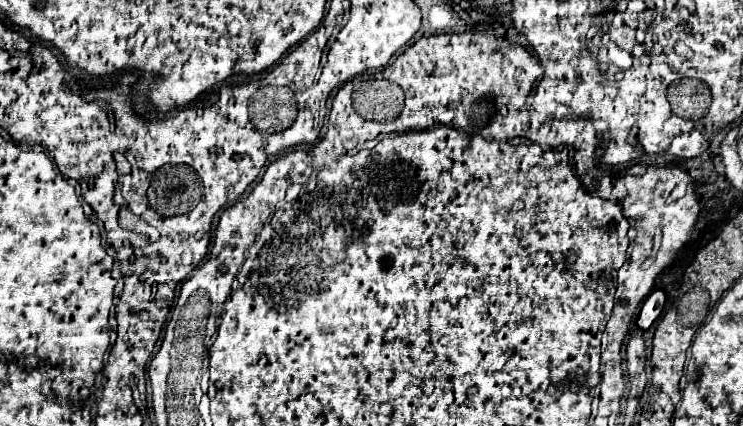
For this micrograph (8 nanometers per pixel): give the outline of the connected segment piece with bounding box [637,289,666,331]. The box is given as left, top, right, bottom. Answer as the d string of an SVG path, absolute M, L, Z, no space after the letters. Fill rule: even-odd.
M653 291L647 299L645 299L645 303L643 303L643 307L641 307L641 313L639 313L639 317L637 317L637 325L645 331L645 329L649 329L651 325L653 325L653 321L656 321L664 312L664 307L666 304L666 295L663 291Z

